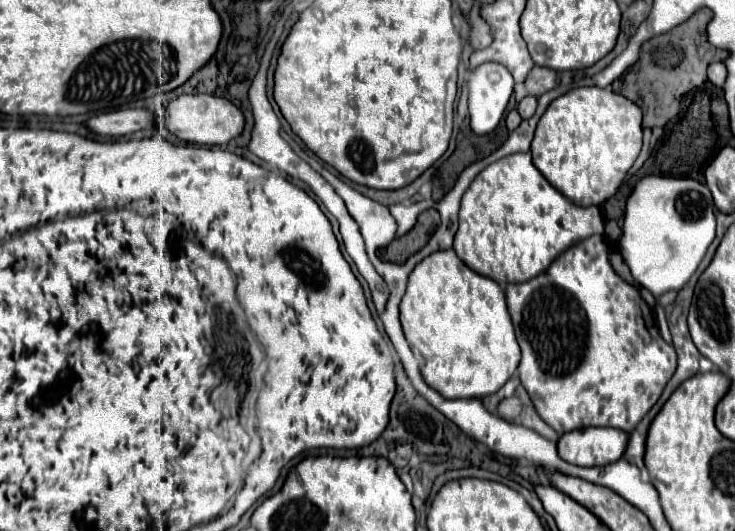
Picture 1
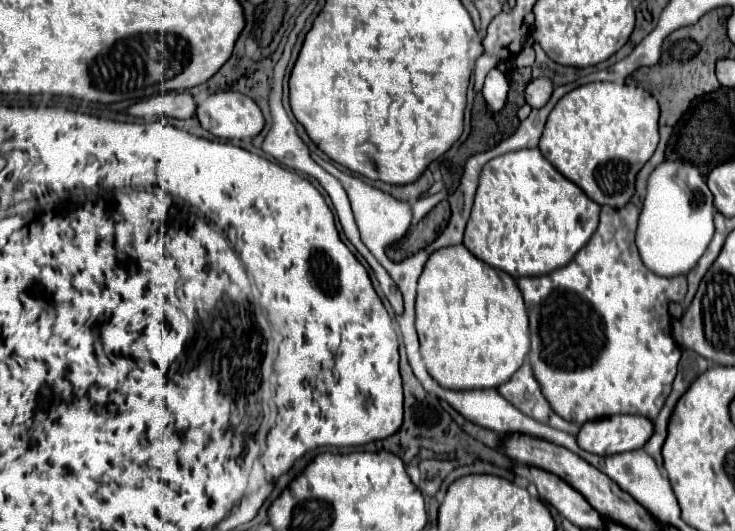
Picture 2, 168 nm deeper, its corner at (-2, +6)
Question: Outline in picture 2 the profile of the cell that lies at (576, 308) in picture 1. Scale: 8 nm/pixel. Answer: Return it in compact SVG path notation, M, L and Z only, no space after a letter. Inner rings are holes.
M626 204L620 210L614 210L610 206L602 206L600 210L600 224L596 228L596 232L592 234L592 240L574 256L574 260L570 264L566 264L560 270L554 270L552 274L546 276L536 276L536 278L518 278L518 286L524 294L526 300L526 308L528 308L528 316L530 316L530 336L532 336L532 348L530 348L530 362L534 368L534 374L538 378L538 382L542 384L542 392L546 396L546 400L550 402L550 406L554 408L554 412L558 412L564 420L576 422L576 424L584 424L596 418L606 418L606 416L614 416L614 414L636 414L636 416L646 416L646 418L656 418L658 412L662 410L668 394L672 392L672 382L676 378L678 372L678 360L680 360L680 348L672 338L672 328L670 328L670 314L668 314L668 302L682 302L686 296L686 276L672 276L672 278L664 278L658 276L654 272L650 272L644 264L642 258L638 256L638 248L634 244L634 236L636 236L636 228L638 228L638 216L640 216L640 208L634 204Z

